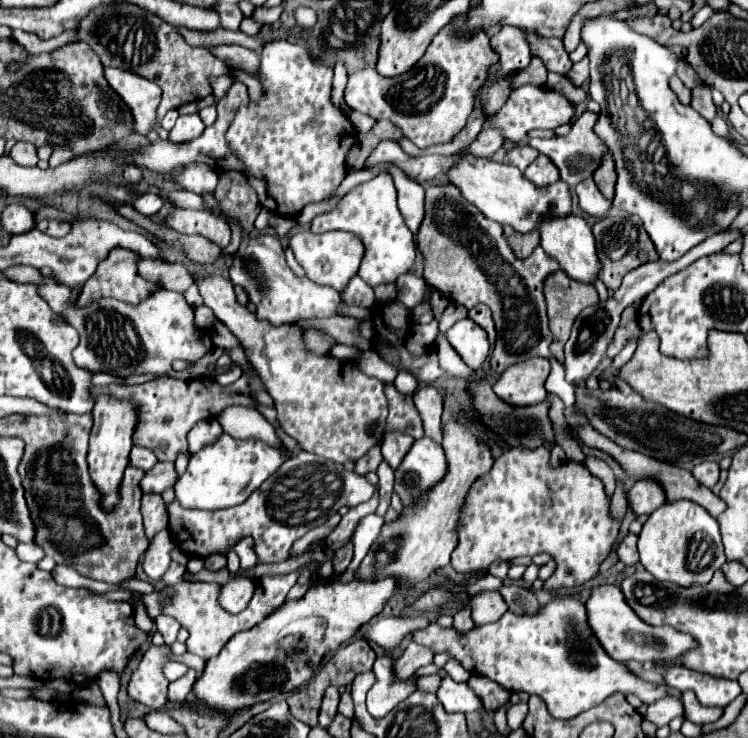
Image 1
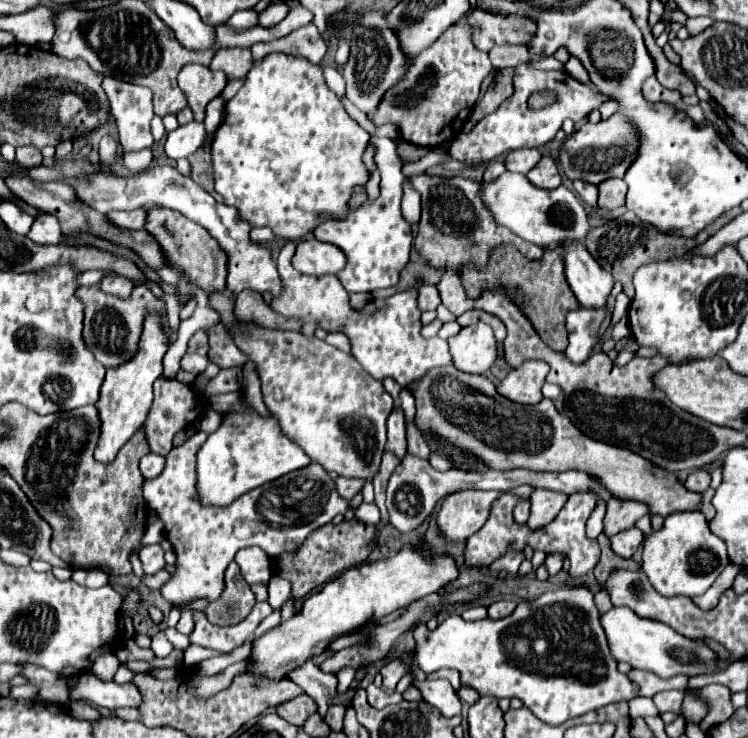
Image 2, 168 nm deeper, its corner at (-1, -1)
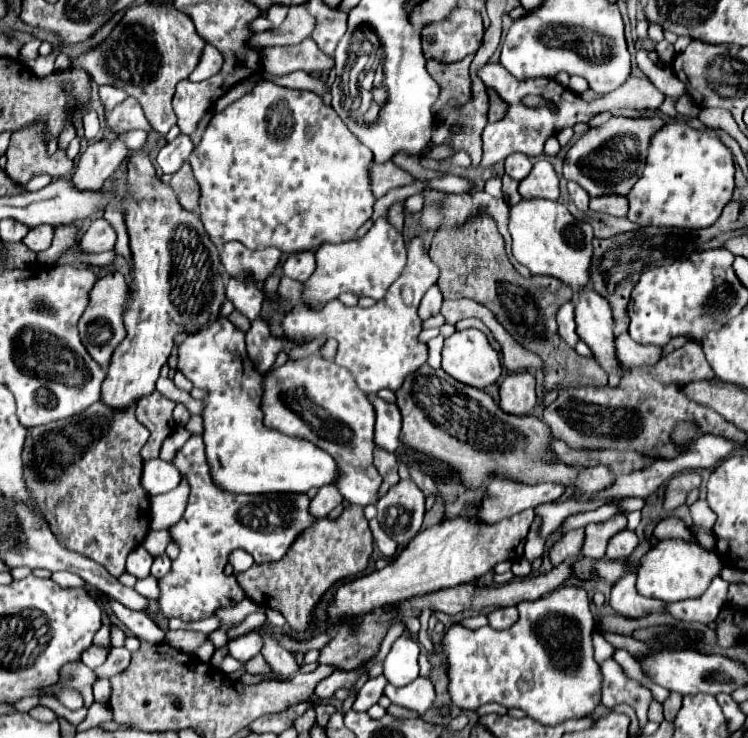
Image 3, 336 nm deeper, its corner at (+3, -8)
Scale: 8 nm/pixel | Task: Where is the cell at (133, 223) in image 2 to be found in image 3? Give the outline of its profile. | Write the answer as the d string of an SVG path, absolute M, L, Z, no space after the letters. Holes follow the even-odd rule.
M99 218L83 234L83 238L79 240L79 248L87 254L101 254L101 252L113 250L115 240L117 240L115 230L103 218Z

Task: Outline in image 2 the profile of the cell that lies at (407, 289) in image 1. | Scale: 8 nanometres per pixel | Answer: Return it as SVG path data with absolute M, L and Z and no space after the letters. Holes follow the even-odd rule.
M421 285L419 287L417 305L421 311L435 311L439 303L441 303L441 299L439 299L439 291L435 285Z

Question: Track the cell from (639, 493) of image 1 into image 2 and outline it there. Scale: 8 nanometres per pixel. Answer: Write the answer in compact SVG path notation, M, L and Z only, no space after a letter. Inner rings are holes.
M611 497L607 501L607 515L605 515L605 533L611 537L619 531L625 531L635 525L637 519L649 515L649 507L641 501L625 501Z

